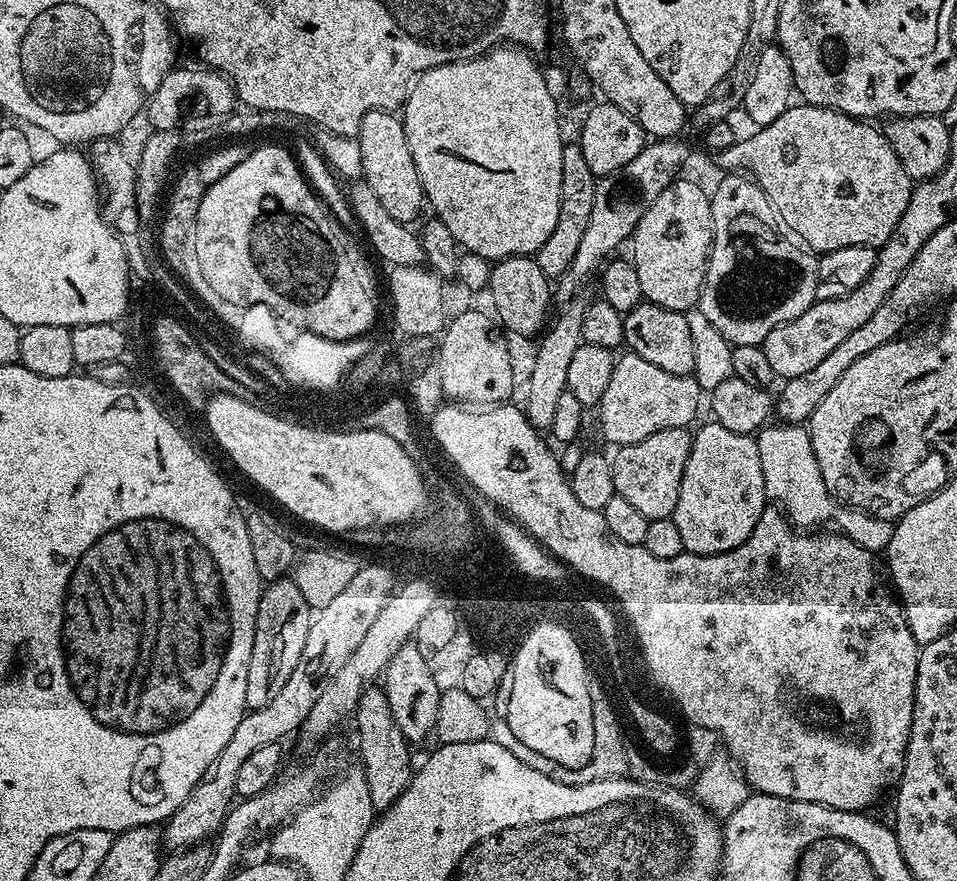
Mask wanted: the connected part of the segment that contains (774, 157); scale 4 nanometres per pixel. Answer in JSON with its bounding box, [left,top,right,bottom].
[715,102,914,254]

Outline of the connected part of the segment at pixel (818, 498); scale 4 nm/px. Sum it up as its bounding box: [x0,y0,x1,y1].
[755,422,834,530]

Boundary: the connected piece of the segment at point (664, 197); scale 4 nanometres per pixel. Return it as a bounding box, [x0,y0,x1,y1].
[630,178,712,313]

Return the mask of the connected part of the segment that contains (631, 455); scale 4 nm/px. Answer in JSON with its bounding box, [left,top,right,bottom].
[611,427,692,521]

